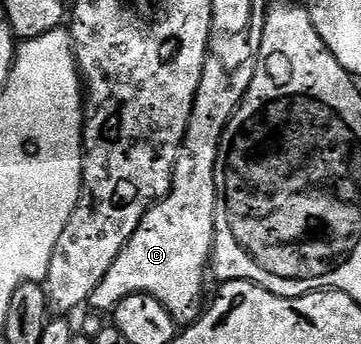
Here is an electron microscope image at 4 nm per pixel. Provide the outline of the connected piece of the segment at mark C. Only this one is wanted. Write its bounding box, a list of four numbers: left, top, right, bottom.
[87,55,252,327]

